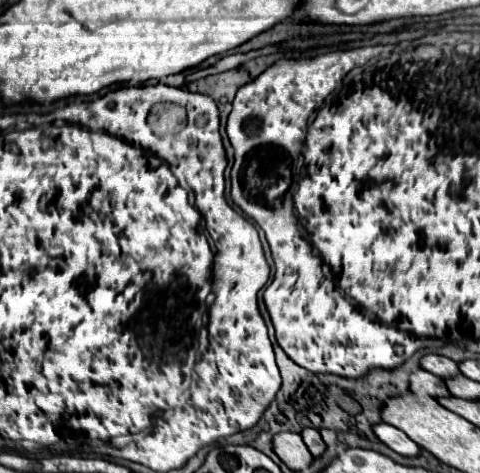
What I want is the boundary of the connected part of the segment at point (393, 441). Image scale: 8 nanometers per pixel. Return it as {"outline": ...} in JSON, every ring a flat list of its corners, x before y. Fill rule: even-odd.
{"outline":[[377,423,377,425,373,425,373,433,377,435,377,439,379,439,381,443,385,443,389,449,397,451,399,455,415,457,415,455,419,455,419,451,421,451,415,441,411,441,403,431,395,429,393,425]]}

